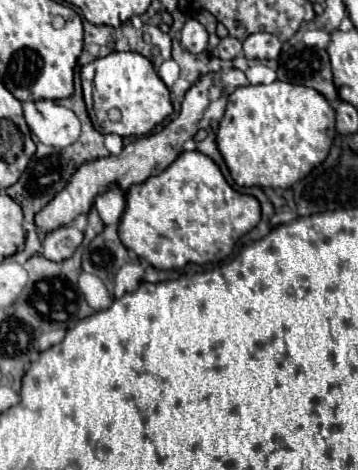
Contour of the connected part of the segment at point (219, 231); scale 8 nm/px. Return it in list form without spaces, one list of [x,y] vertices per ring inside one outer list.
[[[194,150],[182,152],[162,174],[128,188],[118,234],[126,248],[148,260],[154,268],[172,270],[186,264],[224,260],[236,240],[252,230],[258,220],[258,200],[238,194],[212,160]]]

